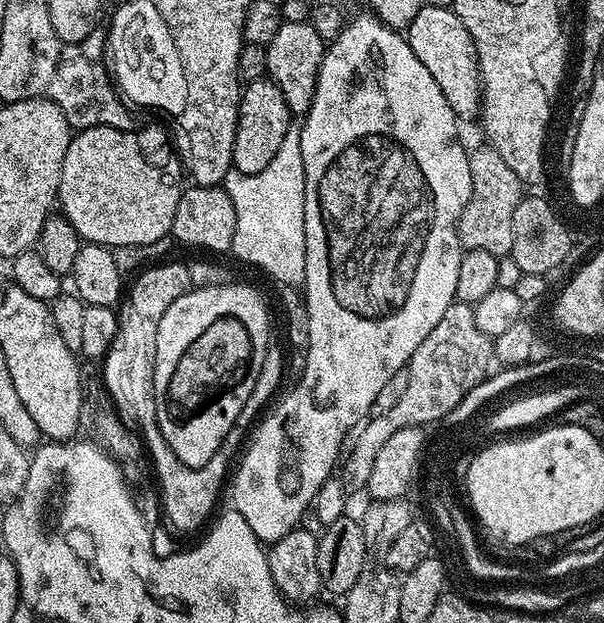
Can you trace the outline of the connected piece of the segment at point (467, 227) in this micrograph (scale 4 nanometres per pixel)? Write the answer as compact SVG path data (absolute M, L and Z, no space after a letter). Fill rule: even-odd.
M483 145L475 151L471 150L469 157L472 193L458 222L458 241L466 251L487 251L499 257L509 256L514 244L512 217L516 217L516 207L524 198L523 181L512 173L508 161L504 161L494 147Z

